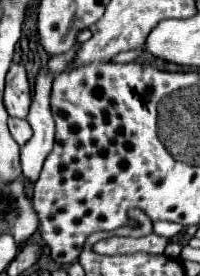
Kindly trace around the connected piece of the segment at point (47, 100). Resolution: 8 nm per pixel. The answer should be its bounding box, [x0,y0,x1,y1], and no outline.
[21,67,55,185]

